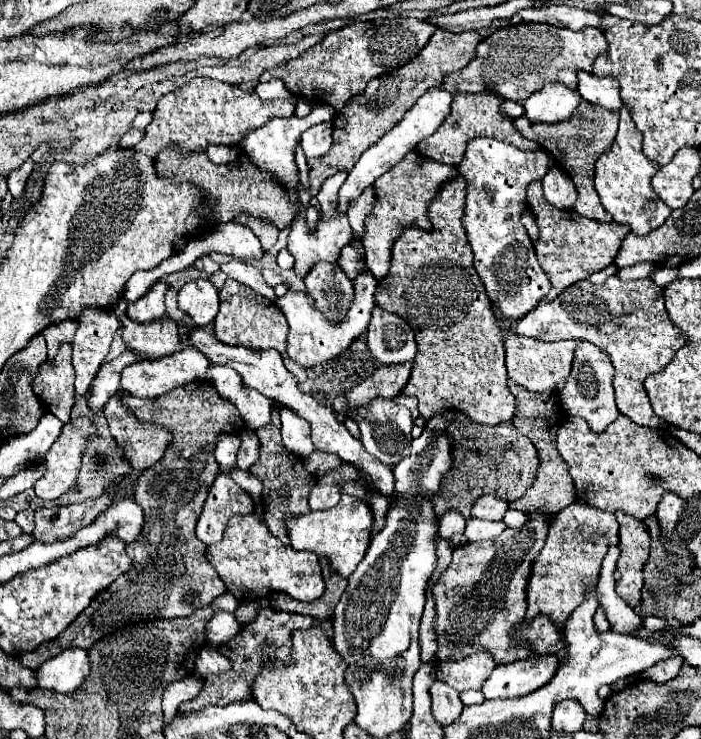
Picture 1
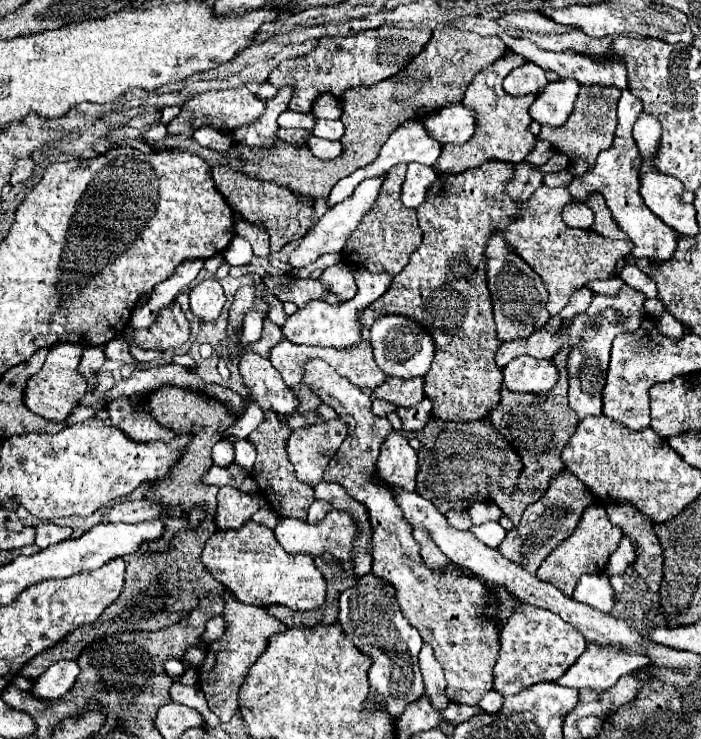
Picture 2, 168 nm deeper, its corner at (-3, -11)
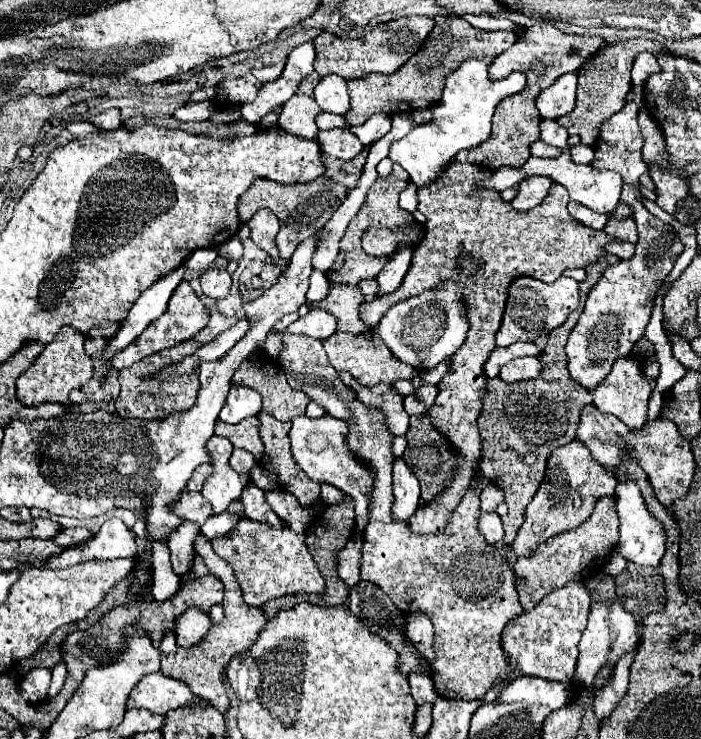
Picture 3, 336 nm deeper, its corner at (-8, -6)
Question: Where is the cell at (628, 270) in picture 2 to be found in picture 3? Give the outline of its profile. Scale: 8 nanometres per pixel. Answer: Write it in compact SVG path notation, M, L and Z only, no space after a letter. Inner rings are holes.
M613 241L613 243L609 243L609 247L605 247L605 249L607 249L607 253L617 255L619 259L631 259L631 257L633 257L633 251L635 251L635 245L625 243L625 241Z

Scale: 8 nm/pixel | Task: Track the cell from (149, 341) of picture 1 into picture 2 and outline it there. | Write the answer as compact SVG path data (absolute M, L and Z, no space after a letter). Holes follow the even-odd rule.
M172 302L156 316L156 322L144 330L132 330L134 342L144 350L168 350L182 346L190 338L190 322L178 302Z

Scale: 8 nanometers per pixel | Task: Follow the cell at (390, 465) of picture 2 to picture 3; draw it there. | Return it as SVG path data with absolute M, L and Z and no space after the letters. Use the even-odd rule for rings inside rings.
M403 457L395 459L393 463L393 517L401 521L409 521L409 517L417 511L419 507L419 481L411 467L405 463Z

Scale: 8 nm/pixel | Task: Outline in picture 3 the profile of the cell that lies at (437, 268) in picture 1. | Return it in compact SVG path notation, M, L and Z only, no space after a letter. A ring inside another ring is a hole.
M449 161L443 169L445 171L441 171L441 175L435 181L431 181L425 187L419 189L419 207L417 209L427 217L427 221L425 221L425 237L421 239L419 245L413 247L411 267L409 267L401 287L397 291L389 293L389 295L375 297L373 301L365 301L365 307L359 307L359 317L363 319L363 323L367 323L373 329L381 321L385 311L391 305L395 305L397 301L405 301L405 299L409 299L409 297L413 297L417 293L441 287L441 283L445 283L445 281L453 281L461 289L461 299L463 299L467 319L469 319L467 339L459 347L459 351L451 357L451 365L449 365L451 369L439 381L439 385L437 385L439 395L435 399L435 405L429 411L429 415L433 419L433 425L441 433L445 433L451 443L455 443L457 451L461 451L461 463L459 463L459 469L457 469L457 475L455 475L453 483L445 489L445 493L437 495L437 499L433 499L431 503L425 503L423 507L419 507L413 513L413 517L409 519L409 527L415 533L443 533L445 527L449 525L451 517L453 517L453 511L457 509L463 495L467 493L473 475L477 473L479 459L481 459L481 439L479 439L479 431L477 431L477 417L481 413L483 397L485 397L485 389L487 389L487 375L485 375L483 365L489 359L491 351L495 349L495 333L501 327L501 317L503 317L503 309L505 309L509 281L513 281L517 275L531 275L535 279L551 283L567 269L577 269L577 267L585 269L587 265L593 265L593 263L601 261L605 257L603 247L607 243L615 241L615 237L607 235L605 231L595 231L595 229L575 221L567 213L569 193L559 183L551 185L549 195L541 201L541 205L537 205L531 211L517 211L517 209L513 209L513 205L509 201L501 199L499 191L475 189L479 181L489 179L495 171L483 169L483 167L473 165L473 163L459 163L459 161Z

